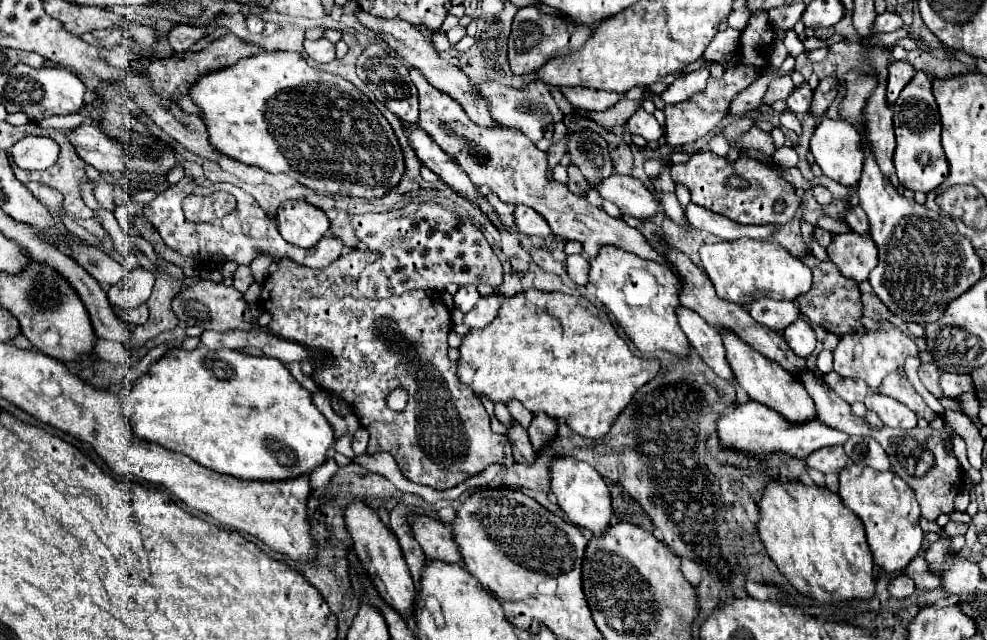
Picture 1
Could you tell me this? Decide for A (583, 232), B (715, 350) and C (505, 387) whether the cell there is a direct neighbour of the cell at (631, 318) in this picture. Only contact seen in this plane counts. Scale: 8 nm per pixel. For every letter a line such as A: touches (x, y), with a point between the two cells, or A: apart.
A: touches (632, 253)
B: touches (681, 327)
C: touches (613, 322)

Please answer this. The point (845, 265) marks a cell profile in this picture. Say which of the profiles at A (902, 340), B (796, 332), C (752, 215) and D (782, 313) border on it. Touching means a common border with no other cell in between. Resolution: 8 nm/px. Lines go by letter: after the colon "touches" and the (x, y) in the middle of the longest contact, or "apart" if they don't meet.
A: apart
B: apart
C: apart
D: apart

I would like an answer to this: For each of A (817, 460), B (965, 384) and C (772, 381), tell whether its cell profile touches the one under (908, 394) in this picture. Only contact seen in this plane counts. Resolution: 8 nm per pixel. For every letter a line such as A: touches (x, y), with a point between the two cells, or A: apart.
A: apart
B: apart
C: apart

